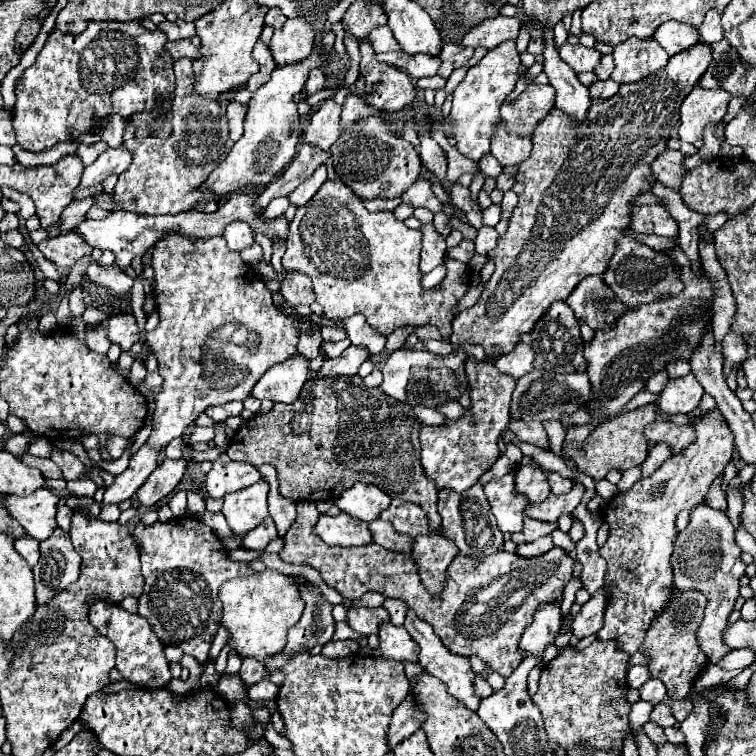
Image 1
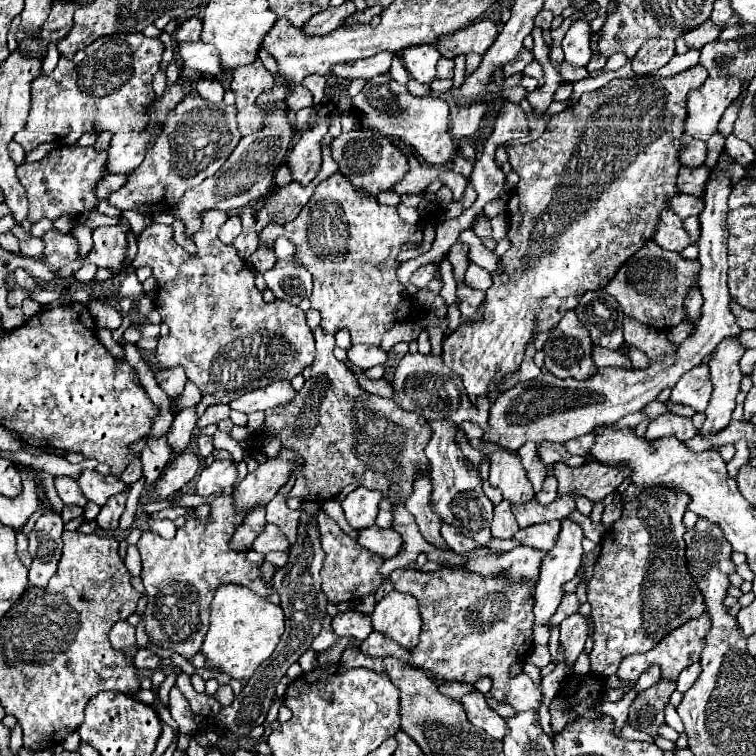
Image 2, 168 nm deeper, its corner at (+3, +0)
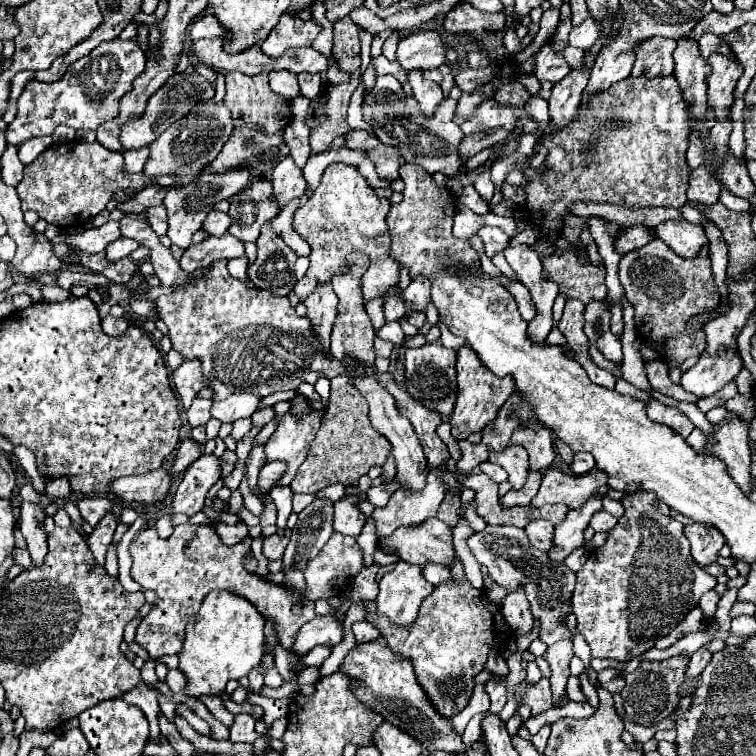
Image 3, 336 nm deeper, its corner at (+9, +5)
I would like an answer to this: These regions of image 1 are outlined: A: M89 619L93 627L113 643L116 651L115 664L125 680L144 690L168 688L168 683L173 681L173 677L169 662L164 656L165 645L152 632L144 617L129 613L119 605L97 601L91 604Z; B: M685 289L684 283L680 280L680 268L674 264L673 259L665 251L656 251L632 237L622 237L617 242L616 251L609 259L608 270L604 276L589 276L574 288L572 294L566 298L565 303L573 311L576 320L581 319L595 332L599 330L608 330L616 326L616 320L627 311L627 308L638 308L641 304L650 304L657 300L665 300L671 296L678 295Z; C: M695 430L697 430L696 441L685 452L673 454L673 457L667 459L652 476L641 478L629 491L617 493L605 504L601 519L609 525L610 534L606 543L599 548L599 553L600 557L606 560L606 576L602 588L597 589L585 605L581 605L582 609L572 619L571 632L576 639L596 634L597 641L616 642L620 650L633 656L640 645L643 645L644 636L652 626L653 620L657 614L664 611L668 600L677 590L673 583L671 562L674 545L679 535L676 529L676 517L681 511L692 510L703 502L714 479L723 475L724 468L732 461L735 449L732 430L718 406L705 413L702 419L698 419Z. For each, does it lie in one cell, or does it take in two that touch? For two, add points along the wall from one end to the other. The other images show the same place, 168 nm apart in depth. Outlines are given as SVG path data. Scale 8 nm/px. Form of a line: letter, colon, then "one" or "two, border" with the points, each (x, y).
A: one
B: two, border (603, 276), (605, 284), (627, 307)
C: two, border (604, 585), (607, 600), (604, 605), (602, 624), (597, 633)

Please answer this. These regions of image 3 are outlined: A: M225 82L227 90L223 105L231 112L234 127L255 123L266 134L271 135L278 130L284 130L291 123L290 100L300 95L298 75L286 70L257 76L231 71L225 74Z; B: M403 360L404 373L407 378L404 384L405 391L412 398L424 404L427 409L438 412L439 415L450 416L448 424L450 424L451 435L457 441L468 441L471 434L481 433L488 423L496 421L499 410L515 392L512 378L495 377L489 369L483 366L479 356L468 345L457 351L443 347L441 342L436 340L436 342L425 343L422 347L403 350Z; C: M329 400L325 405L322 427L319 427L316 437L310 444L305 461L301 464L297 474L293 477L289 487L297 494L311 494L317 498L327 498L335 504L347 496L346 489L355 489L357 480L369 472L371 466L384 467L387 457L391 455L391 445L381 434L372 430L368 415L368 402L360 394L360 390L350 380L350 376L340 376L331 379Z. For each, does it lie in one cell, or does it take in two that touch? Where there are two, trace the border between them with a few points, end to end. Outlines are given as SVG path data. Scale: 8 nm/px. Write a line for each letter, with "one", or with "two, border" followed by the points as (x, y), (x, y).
A: two, border (268, 75), (269, 86), (289, 101)
B: two, border (458, 351), (455, 363), (456, 398), (450, 415)
C: two, border (347, 487), (341, 483), (332, 483), (323, 487), (314, 495)

